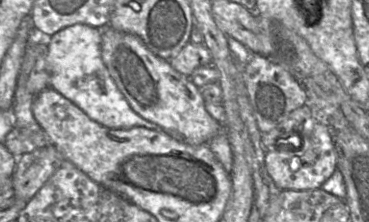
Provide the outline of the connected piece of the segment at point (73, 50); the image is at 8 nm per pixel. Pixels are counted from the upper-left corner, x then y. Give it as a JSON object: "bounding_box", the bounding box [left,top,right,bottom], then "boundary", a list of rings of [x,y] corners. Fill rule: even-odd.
{"bounding_box":[47,24,160,130],"boundary":[[[86,24],[66,27],[47,38],[47,64],[50,84],[65,98],[83,110],[94,121],[114,129],[144,127],[160,130],[160,127],[137,114],[112,79],[102,60],[102,31]]]}

